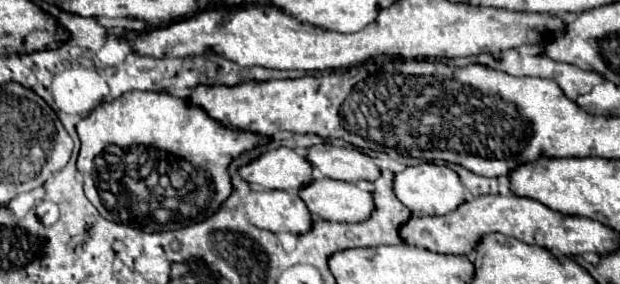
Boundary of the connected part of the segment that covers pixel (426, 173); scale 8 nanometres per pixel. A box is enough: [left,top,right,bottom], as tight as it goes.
[394,162,466,215]

